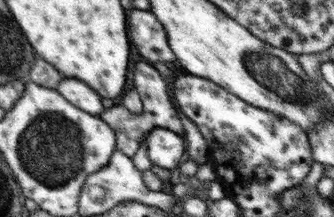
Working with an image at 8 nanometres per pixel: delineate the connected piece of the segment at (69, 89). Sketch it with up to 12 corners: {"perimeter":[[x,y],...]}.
{"perimeter":[[65,78],[56,89],[71,104],[99,117],[102,96],[81,80]]}

